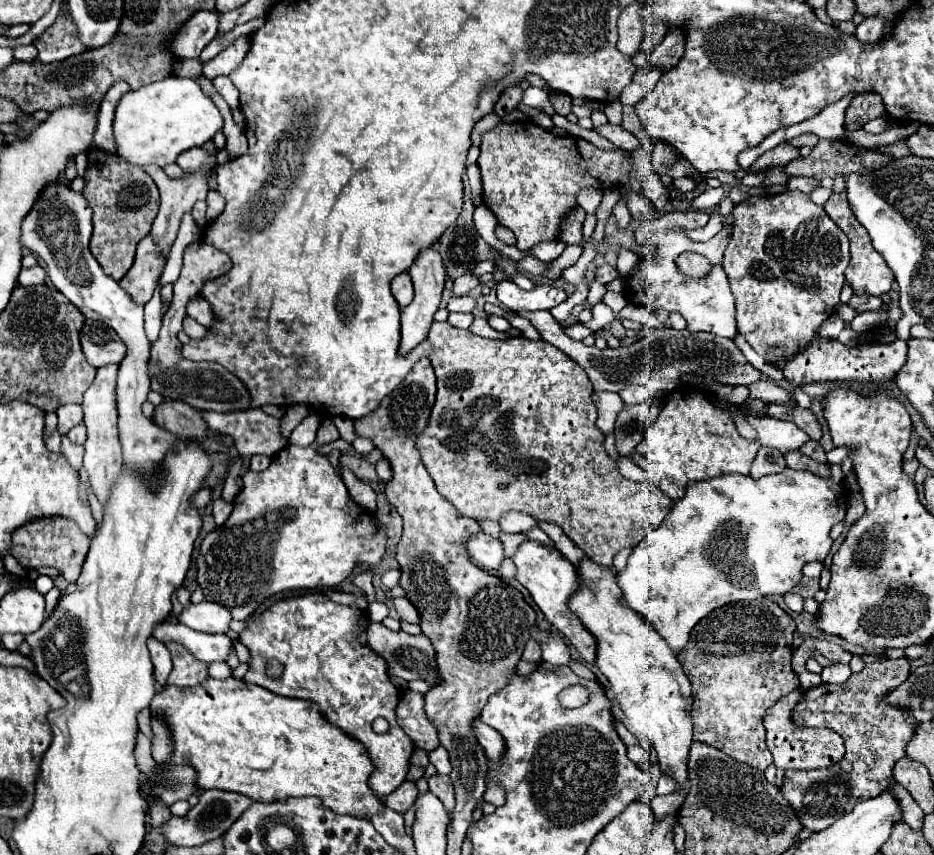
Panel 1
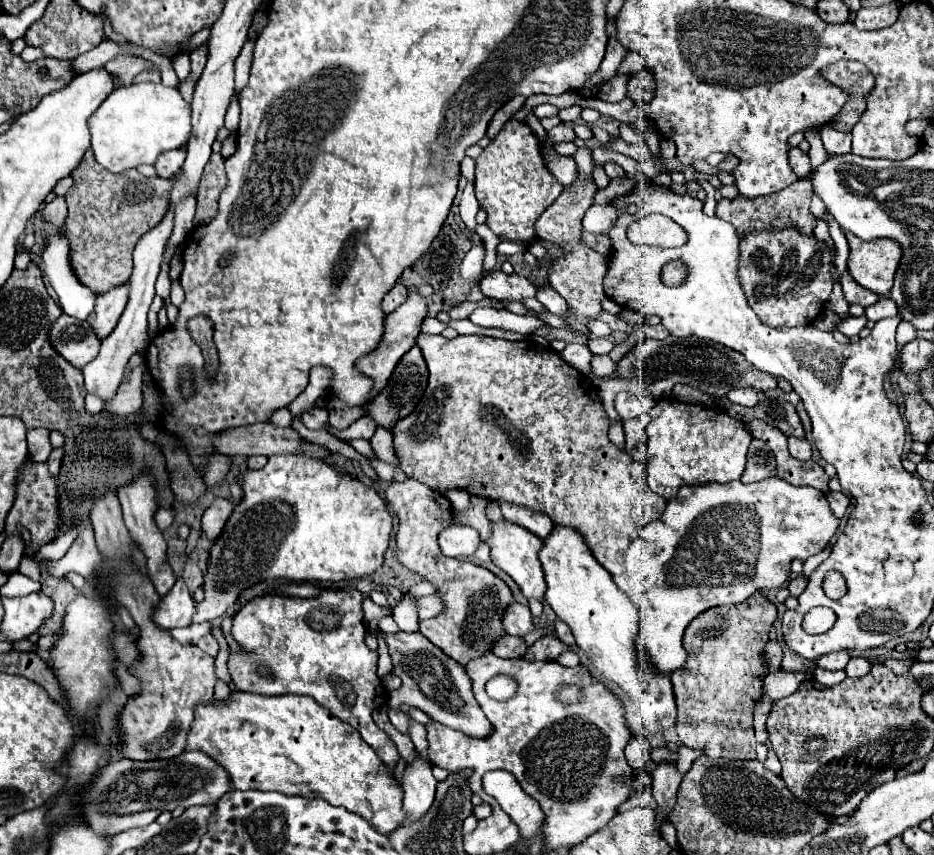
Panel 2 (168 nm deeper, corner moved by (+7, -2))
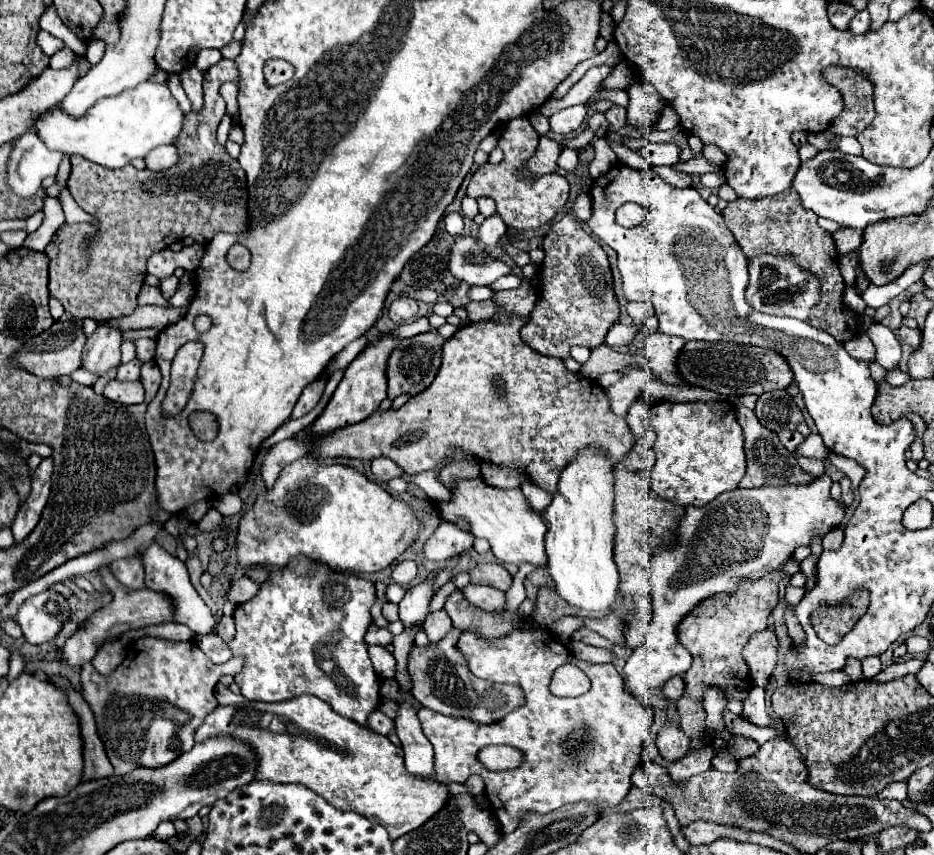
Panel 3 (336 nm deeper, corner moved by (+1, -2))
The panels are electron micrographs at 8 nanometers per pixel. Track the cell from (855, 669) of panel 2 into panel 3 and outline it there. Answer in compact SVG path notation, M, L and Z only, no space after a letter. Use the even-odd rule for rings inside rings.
M870 656L870 658L864 658L864 660L862 660L862 674L864 674L864 678L872 680L872 678L874 678L876 674L880 674L880 672L882 672L880 658Z

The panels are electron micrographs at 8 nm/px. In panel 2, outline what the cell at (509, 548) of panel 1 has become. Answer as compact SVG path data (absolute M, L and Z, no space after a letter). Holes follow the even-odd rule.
M470 494L470 508L466 512L454 512L454 524L464 524L464 526L476 528L482 536L482 542L486 542L486 536L490 532L490 520L484 516L486 502L488 502L486 498Z

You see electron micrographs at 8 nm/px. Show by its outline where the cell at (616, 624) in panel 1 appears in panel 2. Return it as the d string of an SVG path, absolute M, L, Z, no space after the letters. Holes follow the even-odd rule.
M554 524L552 532L544 540L544 546L540 550L540 562L544 570L544 580L546 580L546 602L550 608L556 612L560 620L564 620L574 638L578 648L588 656L592 670L596 676L606 682L611 689L611 684L618 684L622 691L629 698L624 702L625 718L628 724L642 724L648 730L666 730L674 728L674 718L676 718L676 704L674 704L674 692L672 692L672 682L666 676L656 676L656 672L640 672L638 670L638 652L634 650L634 636L638 634L638 610L630 602L630 598L618 590L618 586L612 580L612 574L598 564L594 558L592 550L588 544L582 540L582 534L570 526Z

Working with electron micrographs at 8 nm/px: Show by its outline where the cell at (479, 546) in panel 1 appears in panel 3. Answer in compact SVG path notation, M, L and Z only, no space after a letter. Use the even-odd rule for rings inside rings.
M442 522L430 540L424 546L424 554L428 560L450 560L452 556L464 554L474 546L474 536L470 532L460 530L454 522Z

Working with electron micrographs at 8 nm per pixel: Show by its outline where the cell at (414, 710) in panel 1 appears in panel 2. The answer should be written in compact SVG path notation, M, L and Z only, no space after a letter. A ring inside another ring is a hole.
M388 708L388 718L390 722L394 724L394 728L398 728L402 734L408 734L408 716L402 712L402 710L396 710L396 708Z

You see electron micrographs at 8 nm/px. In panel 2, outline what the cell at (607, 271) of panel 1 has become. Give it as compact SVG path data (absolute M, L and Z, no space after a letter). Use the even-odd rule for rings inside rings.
M582 146L574 154L574 160L578 166L578 178L570 186L566 186L564 192L558 196L558 200L536 220L536 236L544 242L558 244L562 250L562 254L554 258L552 266L548 268L548 280L550 280L550 286L556 292L560 292L560 296L568 304L568 312L570 312L570 316L566 318L568 328L590 334L586 322L596 320L604 312L602 300L606 298L606 294L602 288L602 278L606 274L608 260L606 256L594 252L582 242L582 216L592 206L594 194L598 192L598 186L592 178L592 170L594 170L592 154L586 146Z

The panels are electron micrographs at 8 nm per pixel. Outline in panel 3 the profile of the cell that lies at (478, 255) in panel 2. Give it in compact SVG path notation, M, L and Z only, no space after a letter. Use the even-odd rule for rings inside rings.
M496 214L492 218L486 218L478 228L478 242L482 242L486 248L492 248L500 242L500 238L506 236L506 232L508 232L506 224Z

